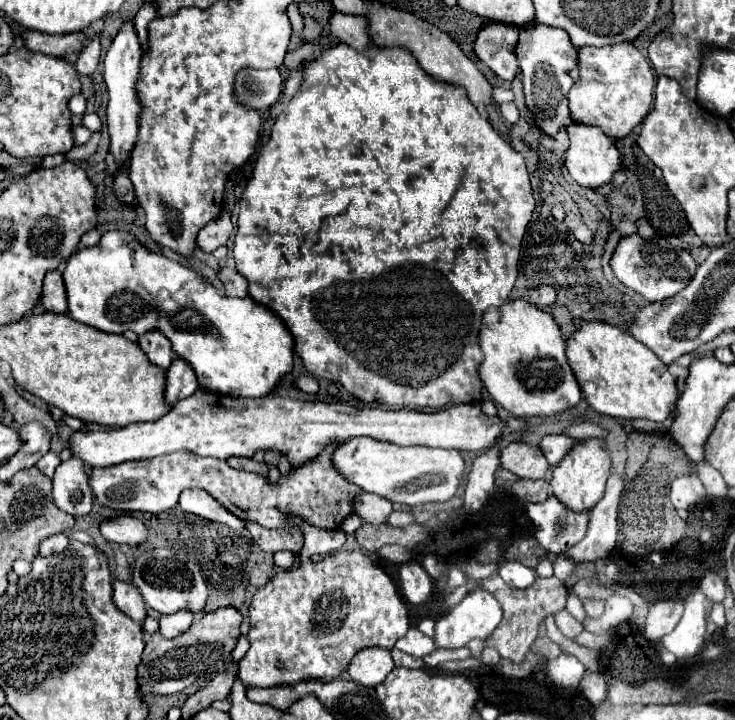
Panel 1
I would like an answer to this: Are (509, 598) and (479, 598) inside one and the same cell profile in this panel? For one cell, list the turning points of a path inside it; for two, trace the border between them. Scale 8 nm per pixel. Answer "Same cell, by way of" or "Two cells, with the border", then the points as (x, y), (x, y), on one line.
Two cells, with the border (471, 587), (483, 587), (501, 605), (502, 620), (485, 641)

